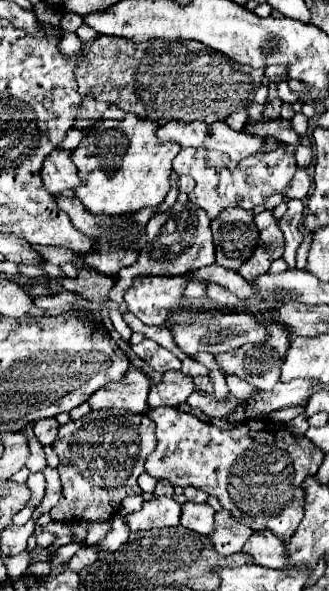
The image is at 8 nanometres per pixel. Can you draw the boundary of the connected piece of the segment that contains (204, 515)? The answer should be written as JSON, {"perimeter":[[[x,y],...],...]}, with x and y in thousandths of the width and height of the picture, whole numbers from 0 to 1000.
{"perimeter":[[[562,849],[550,856],[550,890],[562,890],[568,897],[587,897],[599,904],[641,904],[653,893],[647,883],[653,863],[635,853],[587,853],[587,849]]]}

